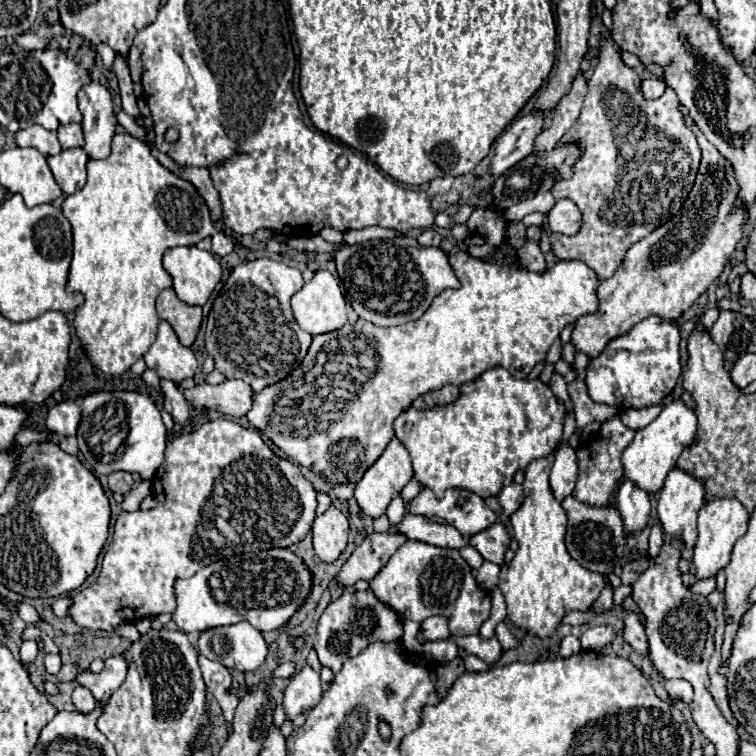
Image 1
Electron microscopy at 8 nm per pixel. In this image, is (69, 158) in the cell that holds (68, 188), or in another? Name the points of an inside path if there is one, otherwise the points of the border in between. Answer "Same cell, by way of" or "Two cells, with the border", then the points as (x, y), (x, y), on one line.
Same cell, by way of (65, 177)

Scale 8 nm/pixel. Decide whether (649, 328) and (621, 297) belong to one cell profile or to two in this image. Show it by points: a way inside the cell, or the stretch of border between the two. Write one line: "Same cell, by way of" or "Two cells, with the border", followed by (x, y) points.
Two cells, with the border (589, 360), (597, 357), (614, 337), (625, 335), (633, 326), (651, 317), (651, 315), (663, 317), (666, 321), (678, 322)

